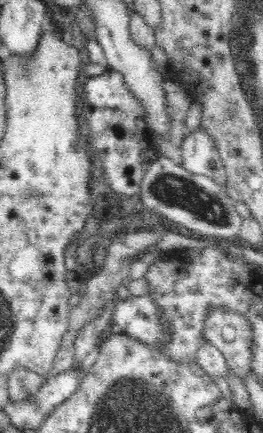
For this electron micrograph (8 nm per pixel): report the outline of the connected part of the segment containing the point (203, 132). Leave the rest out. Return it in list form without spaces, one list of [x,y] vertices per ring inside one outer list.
[[[201,126],[184,135],[181,141],[183,166],[194,173],[211,177],[219,184],[226,184],[226,170],[218,151],[215,137],[207,126]]]

